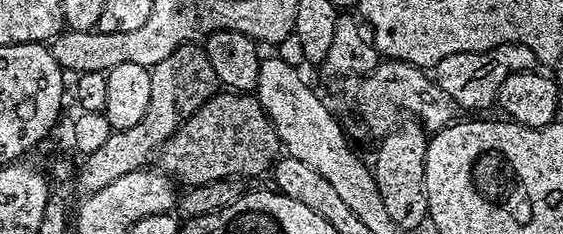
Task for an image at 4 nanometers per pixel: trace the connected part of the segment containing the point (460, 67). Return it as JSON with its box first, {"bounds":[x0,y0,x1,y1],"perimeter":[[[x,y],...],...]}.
{"bounds":[433,43,537,110],"perimeter":[[[521,43],[498,45],[489,51],[473,51],[458,53],[441,59],[441,63],[433,66],[433,76],[438,81],[441,91],[455,101],[460,110],[487,109],[494,106],[499,99],[501,83],[514,73],[530,73],[536,68],[537,62],[533,51]]]}

